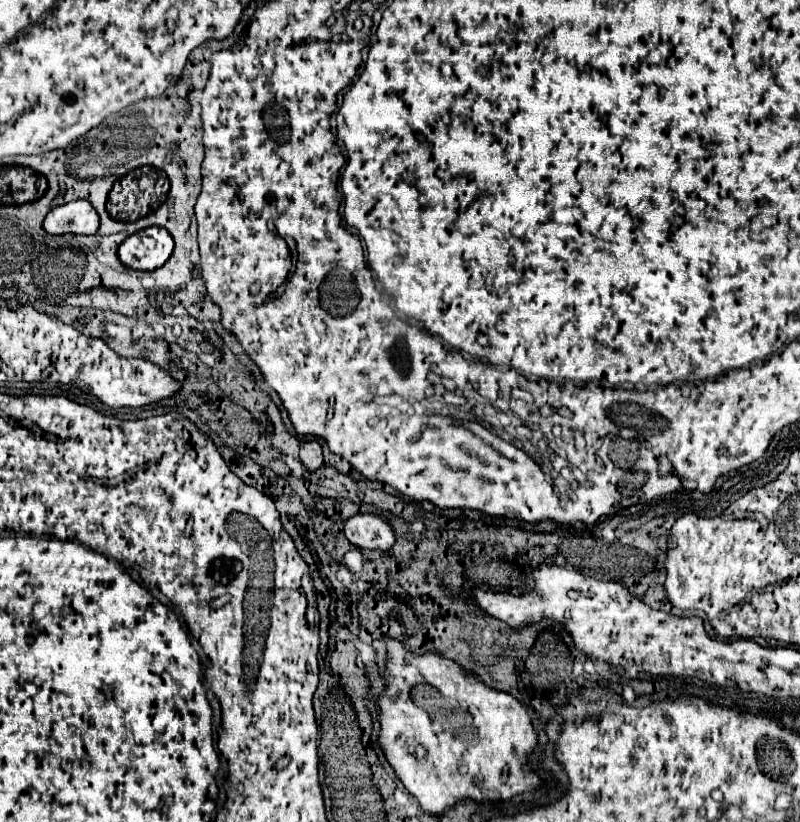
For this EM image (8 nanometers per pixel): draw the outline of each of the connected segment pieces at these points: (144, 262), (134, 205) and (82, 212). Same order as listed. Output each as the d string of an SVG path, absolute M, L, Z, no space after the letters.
M146 227L122 241L118 257L126 267L154 271L170 259L172 249L172 235L164 227Z
M138 167L114 183L106 201L108 215L120 221L136 221L156 211L168 191L170 181L162 169Z
M84 199L54 207L44 219L44 229L52 235L62 235L62 233L94 235L98 231L98 225L100 225L98 213Z

